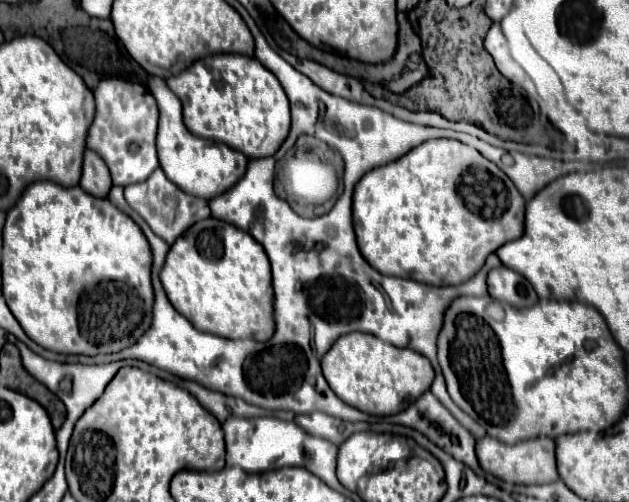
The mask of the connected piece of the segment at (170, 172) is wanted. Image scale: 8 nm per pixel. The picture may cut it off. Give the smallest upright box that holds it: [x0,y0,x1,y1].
[148,76,248,200]

